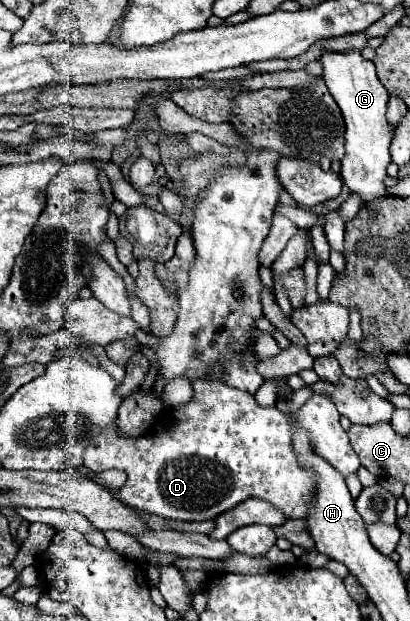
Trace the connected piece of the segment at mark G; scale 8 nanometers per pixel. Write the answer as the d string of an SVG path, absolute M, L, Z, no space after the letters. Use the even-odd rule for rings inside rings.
M347 49L343 53L337 51L323 51L319 57L323 65L323 81L337 101L343 117L345 117L345 157L341 161L341 177L351 193L361 195L365 207L371 207L373 201L385 197L383 179L387 177L385 169L391 163L389 145L391 145L391 131L387 127L385 111L389 93L381 85L375 73L373 61L363 59L359 49Z

